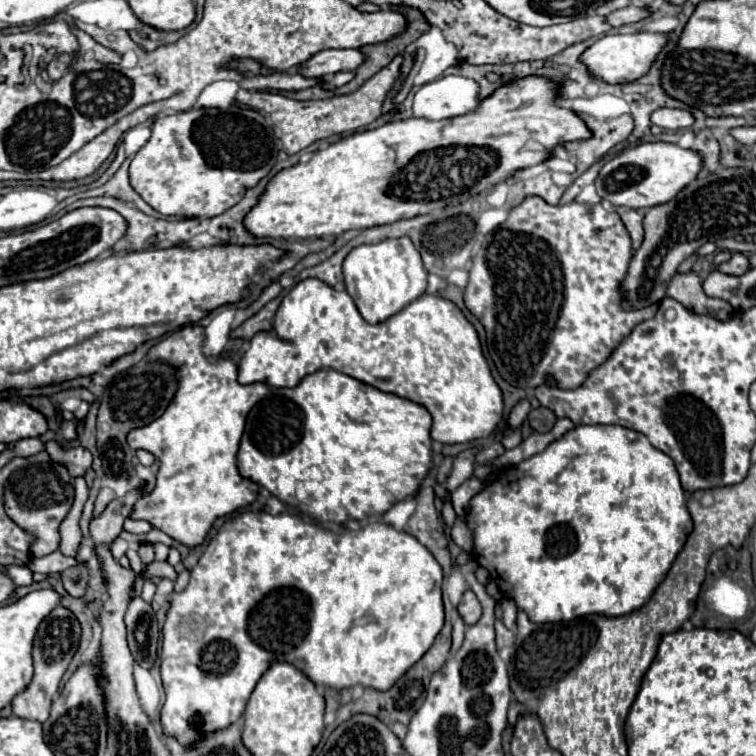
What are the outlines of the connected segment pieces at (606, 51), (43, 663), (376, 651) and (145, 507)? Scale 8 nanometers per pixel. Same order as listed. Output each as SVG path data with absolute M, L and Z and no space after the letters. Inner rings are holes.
M636 32L636 34L606 34L596 40L586 52L582 52L580 60L586 64L590 76L600 78L608 84L624 84L638 80L650 70L650 64L660 54L662 46L666 44L666 34L650 34L650 32Z
M56 606L48 618L42 620L36 638L34 638L34 678L32 682L26 686L24 692L20 692L18 696L14 696L12 700L12 712L18 718L26 718L26 720L36 720L36 722L44 722L48 718L50 712L50 704L58 692L58 684L78 648L82 630L80 630L80 622L76 620L76 616L64 608L64 606Z
M242 512L234 518L228 518L206 544L198 564L190 574L188 586L182 592L170 594L170 608L166 612L166 622L162 626L162 650L160 650L160 676L166 692L166 702L160 710L160 724L164 736L174 736L184 748L194 748L198 736L212 734L234 724L234 720L242 716L244 706L256 682L266 672L270 662L288 662L298 670L302 670L314 684L324 684L336 690L350 688L356 684L374 690L388 690L412 664L416 664L426 654L426 650L432 646L434 638L438 636L445 622L442 590L440 590L442 581L443 570L436 562L436 558L428 552L428 548L422 546L412 534L396 530L394 526L384 522L372 522L362 526L360 530L346 528L342 532L332 532L320 528L318 524L306 522L294 514L272 516L268 512Z
M190 324L190 326L184 326L172 332L168 338L160 340L156 346L148 350L148 358L160 360L176 368L178 388L176 388L174 400L170 400L170 404L166 406L166 412L158 416L158 420L152 420L150 424L136 428L128 436L130 448L148 450L160 462L156 476L156 488L148 496L142 496L138 500L138 504L134 506L132 518L148 520L152 526L166 532L172 540L182 542L186 546L200 544L206 538L208 530L212 528L212 522L218 516L230 514L256 500L258 484L240 476L238 466L236 466L236 454L238 454L238 444L240 444L250 408L268 394L268 384L264 382L254 382L254 384L238 382L238 366L232 356L222 354L218 356L216 362L212 362L204 354L202 348L204 348L204 326Z

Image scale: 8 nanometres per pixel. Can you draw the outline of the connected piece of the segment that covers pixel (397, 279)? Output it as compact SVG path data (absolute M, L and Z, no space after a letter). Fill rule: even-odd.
M408 236L386 238L378 244L362 244L350 250L342 264L346 292L354 298L358 312L370 324L378 324L400 312L426 292L426 268Z

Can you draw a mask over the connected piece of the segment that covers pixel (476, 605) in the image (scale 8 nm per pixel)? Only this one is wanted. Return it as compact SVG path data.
M466 590L466 592L464 592L464 596L462 596L460 604L458 604L458 612L460 612L462 620L464 620L468 626L470 626L470 624L476 624L476 622L480 620L480 616L482 616L482 606L480 606L480 602L478 602L478 598L476 598L476 594L474 594L472 590Z

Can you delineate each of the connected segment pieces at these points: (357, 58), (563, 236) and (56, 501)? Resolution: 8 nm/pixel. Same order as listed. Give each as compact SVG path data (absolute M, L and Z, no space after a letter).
M322 50L294 70L304 78L326 78L336 72L354 72L362 62L364 56L360 50Z
M526 196L514 206L506 222L490 232L478 246L470 266L470 282L464 290L466 308L478 316L486 328L488 352L500 376L518 388L536 388L544 384L546 374L556 378L558 388L582 386L586 376L614 352L634 326L654 316L660 306L658 302L640 310L622 308L622 280L626 278L632 252L630 234L618 212L606 210L602 204L574 200L570 204L552 206L540 196Z
M44 462L44 464L32 464L28 468L20 468L14 472L8 482L4 484L4 508L6 514L30 536L34 536L30 544L32 558L48 556L58 548L60 534L58 526L66 518L70 506L74 502L74 486L72 476L68 474L66 466L58 462Z

